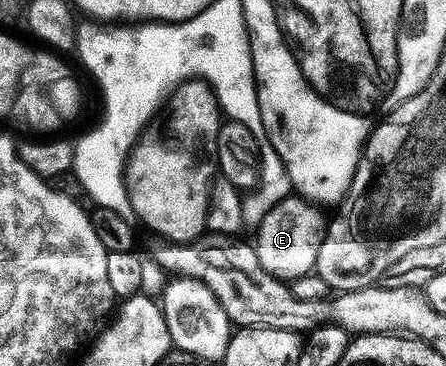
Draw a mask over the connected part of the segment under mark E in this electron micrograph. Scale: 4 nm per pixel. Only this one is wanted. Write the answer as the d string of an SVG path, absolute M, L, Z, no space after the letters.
M287 195L276 208L268 211L268 215L264 215L262 222L256 226L256 248L264 271L287 283L315 272L316 255L328 224L327 218L320 217L317 212L319 210L303 198Z

